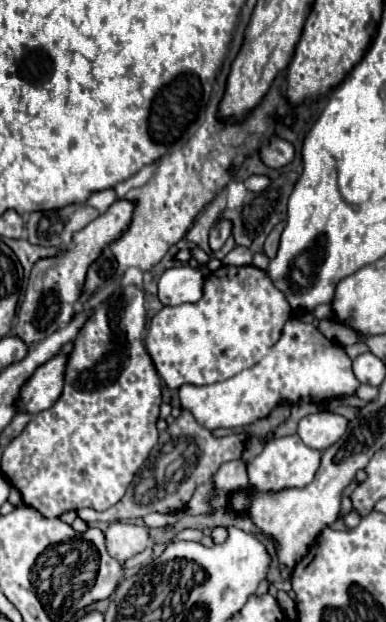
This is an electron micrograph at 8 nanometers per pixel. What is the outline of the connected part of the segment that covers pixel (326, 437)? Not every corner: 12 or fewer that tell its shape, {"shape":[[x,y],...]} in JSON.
{"shape":[[331,411],[299,421],[307,447],[325,451],[341,439],[349,421]]}

